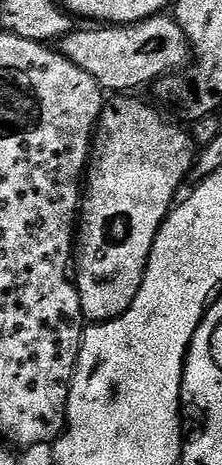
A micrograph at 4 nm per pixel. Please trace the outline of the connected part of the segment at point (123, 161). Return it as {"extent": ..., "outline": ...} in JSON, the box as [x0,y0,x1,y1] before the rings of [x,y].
{"extent":[76,95,196,323],"outline":[[[118,95],[110,100],[103,104],[102,113],[98,116],[98,124],[94,130],[88,168],[84,174],[84,196],[80,201],[80,220],[76,225],[76,284],[80,295],[82,316],[90,323],[116,321],[124,315],[124,311],[128,311],[132,307],[142,286],[142,280],[148,267],[148,259],[152,255],[152,247],[156,243],[156,235],[176,204],[176,198],[179,196],[179,194],[177,195],[178,188],[185,183],[186,177],[188,181],[188,178],[193,174],[196,160],[196,146],[193,136],[187,130],[185,133],[180,126],[173,125],[160,110],[153,109],[146,101],[141,101],[138,95]]]}

